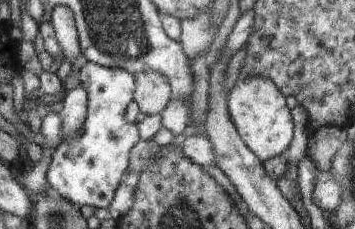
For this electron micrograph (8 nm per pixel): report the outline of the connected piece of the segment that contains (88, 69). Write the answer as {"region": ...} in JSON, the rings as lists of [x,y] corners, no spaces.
{"region":[[[87,62],[80,69],[80,81],[82,88],[87,93],[86,119],[82,125],[82,131],[73,140],[60,142],[51,155],[51,162],[47,167],[45,179],[62,197],[71,201],[79,208],[82,205],[90,205],[95,208],[108,208],[114,192],[125,178],[129,169],[129,157],[132,149],[137,145],[136,123],[130,125],[124,119],[124,111],[128,103],[132,101],[132,95],[136,95],[136,77],[132,72],[124,68],[106,67],[94,62]]]}

